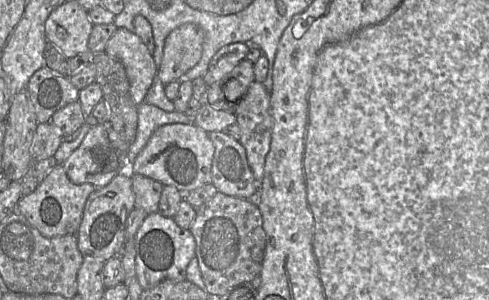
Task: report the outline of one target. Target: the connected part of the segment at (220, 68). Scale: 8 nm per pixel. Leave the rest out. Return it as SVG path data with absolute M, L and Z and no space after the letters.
M244 42L231 43L220 48L212 57L209 68L203 75L206 85L210 86L219 82L219 86L224 92L225 76L246 58L248 51L249 45Z

